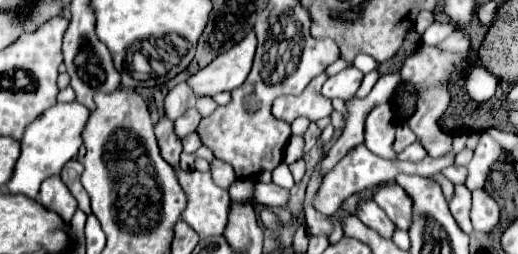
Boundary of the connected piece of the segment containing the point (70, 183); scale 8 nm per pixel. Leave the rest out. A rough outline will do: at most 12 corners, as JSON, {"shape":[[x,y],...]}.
{"shape":[[72,162],[60,178],[78,200],[78,208],[90,214],[90,200],[80,184],[82,164]]}

